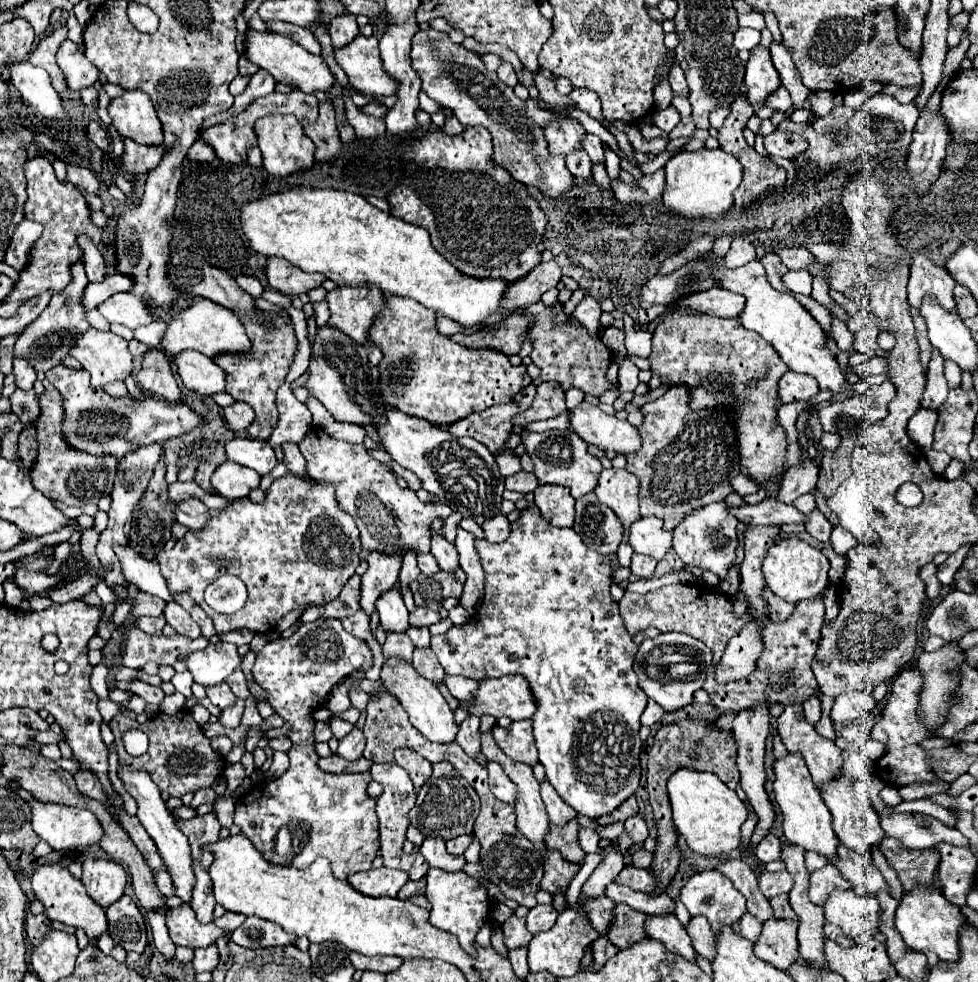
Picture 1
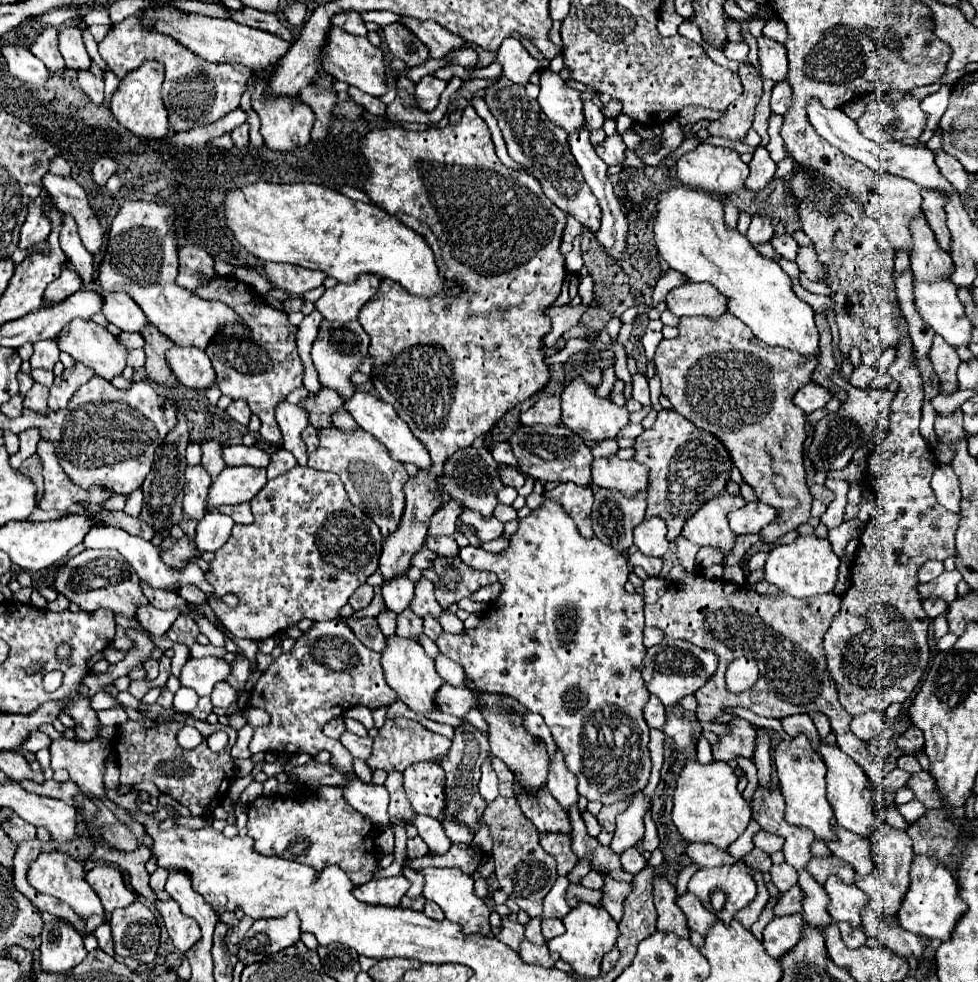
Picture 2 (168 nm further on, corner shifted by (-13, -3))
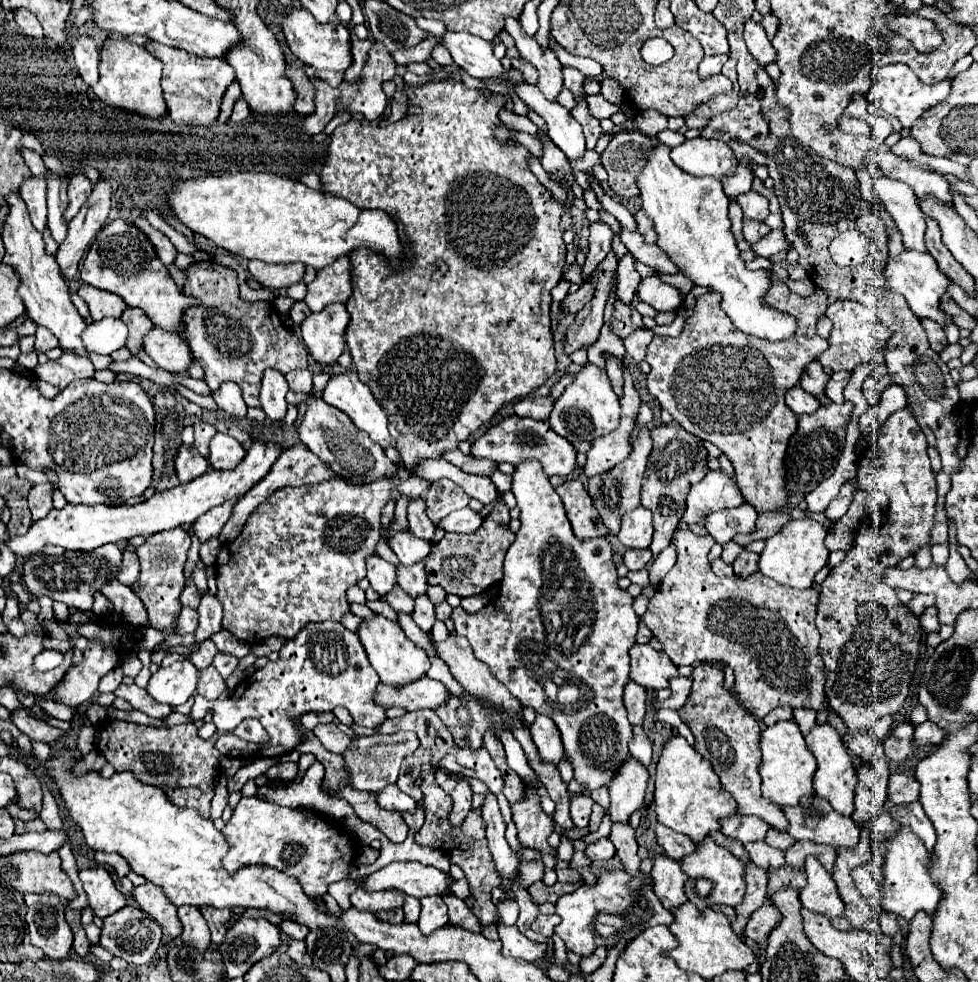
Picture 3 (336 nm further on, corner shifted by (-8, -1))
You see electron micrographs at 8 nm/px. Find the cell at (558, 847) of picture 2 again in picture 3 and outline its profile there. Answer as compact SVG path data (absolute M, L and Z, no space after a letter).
M525 783L525 789L527 793L523 793L523 797L515 805L511 805L513 821L517 823L519 831L519 841L525 847L535 847L545 853L557 855L547 843L547 837L553 831L553 819L543 813L537 789L529 783Z

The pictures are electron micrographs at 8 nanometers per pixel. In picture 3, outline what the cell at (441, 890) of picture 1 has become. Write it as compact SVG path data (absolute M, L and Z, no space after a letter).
M389 863L387 867L367 875L357 883L357 887L365 891L399 889L405 895L423 899L427 895L449 893L451 883L453 879L435 867L425 867L421 863Z

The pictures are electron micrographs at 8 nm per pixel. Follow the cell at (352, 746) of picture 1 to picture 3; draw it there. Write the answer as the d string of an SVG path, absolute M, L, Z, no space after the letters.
M329 723L329 725L317 725L313 729L313 733L321 741L321 745L327 751L331 751L331 753L343 753L349 747L349 743L351 743L351 737L345 735L345 733L341 733L337 729L337 725L333 725L333 723Z

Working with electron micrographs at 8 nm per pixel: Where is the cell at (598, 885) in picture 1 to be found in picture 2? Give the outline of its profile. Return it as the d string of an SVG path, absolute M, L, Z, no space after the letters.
M636 793L630 799L630 807L616 817L616 829L610 849L618 855L618 851L626 851L628 847L634 847L642 835L644 835L644 813L648 809L648 803L644 801L642 793Z

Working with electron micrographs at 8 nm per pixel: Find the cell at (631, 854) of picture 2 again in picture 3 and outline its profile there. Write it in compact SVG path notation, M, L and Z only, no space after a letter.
M603 837L595 843L589 843L585 847L585 853L591 861L609 861L615 855L615 847L611 845L611 841L607 837Z

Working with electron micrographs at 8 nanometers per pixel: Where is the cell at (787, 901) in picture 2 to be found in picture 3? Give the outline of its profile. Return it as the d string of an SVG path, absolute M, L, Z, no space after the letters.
M783 865L779 869L769 869L767 871L769 875L769 897L783 885L789 885L793 889L803 889L803 883L805 883L805 873L803 869L791 869L789 865Z

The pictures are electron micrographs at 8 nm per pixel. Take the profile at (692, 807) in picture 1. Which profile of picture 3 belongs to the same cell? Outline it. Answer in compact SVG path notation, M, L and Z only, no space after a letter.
M673 735L663 745L661 757L657 761L653 803L659 823L689 835L695 843L719 831L719 819L737 811L735 799L721 787L721 781L711 769L711 763L705 761L681 735Z

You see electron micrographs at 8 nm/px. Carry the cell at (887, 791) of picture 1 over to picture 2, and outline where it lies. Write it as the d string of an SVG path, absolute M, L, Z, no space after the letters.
M912 799L912 801L904 803L904 805L898 805L898 811L902 813L902 817L904 817L908 823L914 823L914 821L926 811L926 807L924 807L918 799Z

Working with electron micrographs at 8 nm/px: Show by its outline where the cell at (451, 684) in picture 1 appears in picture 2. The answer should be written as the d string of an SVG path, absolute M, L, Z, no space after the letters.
M444 655L436 657L436 671L440 673L440 677L448 685L452 685L452 687L466 687L466 673L464 673L464 669L458 663L450 661L448 657L444 657Z

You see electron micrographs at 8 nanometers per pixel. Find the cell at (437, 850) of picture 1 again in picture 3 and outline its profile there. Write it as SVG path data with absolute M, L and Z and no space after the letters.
M387 785L387 789L381 789L379 793L375 793L375 801L379 803L379 807L391 809L391 811L413 811L417 807L417 803L405 795L397 785Z

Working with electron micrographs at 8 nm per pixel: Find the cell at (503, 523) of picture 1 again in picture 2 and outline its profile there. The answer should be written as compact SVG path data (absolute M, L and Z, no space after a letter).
M464 511L462 515L460 515L460 521L462 523L468 523L468 525L472 525L474 529L476 529L476 537L480 537L482 541L492 541L492 539L498 539L498 537L502 537L502 533L504 533L504 523L502 521L498 521L496 517L482 517L480 513L476 513L476 511Z

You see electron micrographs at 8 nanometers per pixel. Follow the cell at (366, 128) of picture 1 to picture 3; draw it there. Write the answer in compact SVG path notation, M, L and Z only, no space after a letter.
M353 23L347 25L349 27L349 33L351 33L351 57L353 57L353 63L351 67L345 71L345 77L357 77L357 73L361 71L361 67L365 65L367 61L367 53L369 53L369 47L371 47L371 41L369 39L359 39L353 31Z

